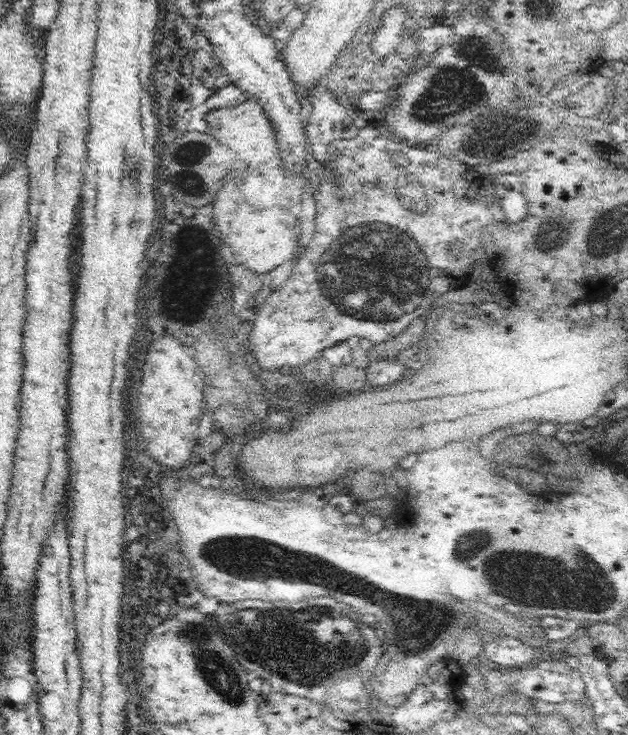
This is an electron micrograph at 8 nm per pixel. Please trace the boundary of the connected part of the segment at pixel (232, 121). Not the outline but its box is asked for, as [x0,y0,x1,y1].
[205,96,280,164]

